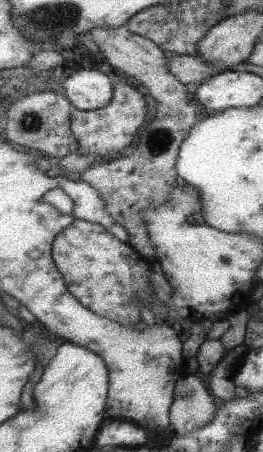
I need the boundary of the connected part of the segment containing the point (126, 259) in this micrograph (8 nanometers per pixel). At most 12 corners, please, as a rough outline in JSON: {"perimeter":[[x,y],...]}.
{"perimeter":[[72,220],[51,257],[67,292],[121,326],[149,306],[148,264]]}

